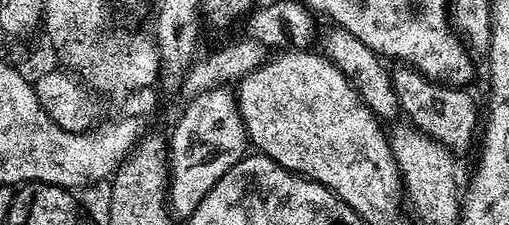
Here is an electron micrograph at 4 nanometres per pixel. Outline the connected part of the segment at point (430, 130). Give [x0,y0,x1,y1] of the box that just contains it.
[390,64,481,152]

